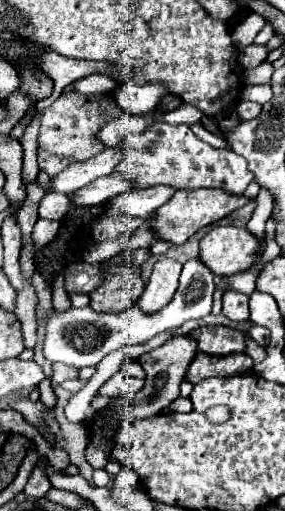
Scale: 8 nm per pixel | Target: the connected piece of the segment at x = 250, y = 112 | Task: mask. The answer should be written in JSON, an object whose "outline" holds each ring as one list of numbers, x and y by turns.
{"outline":[[241,101,241,103,237,103,235,111,237,111,237,117,241,121,251,121,261,113,261,105,259,103,251,103,251,101]]}

